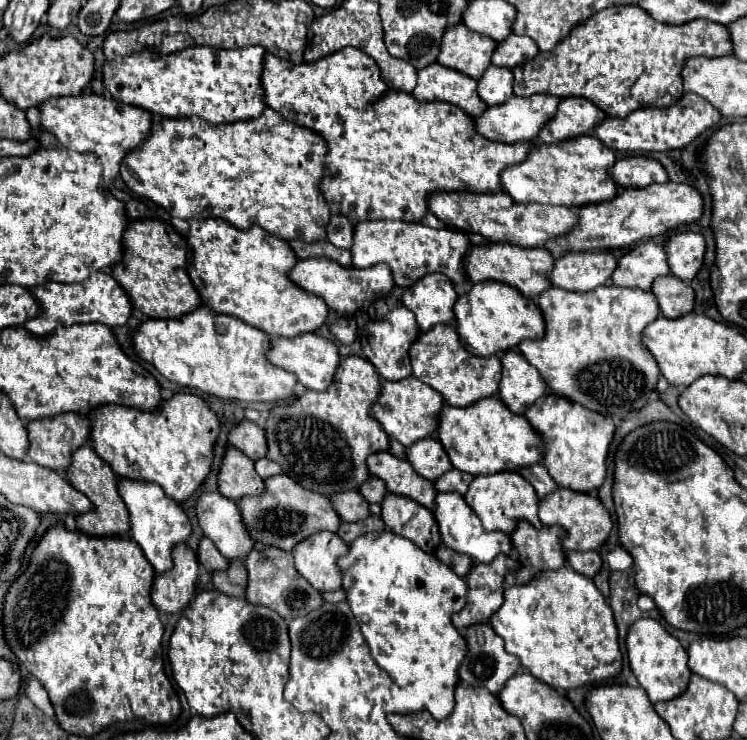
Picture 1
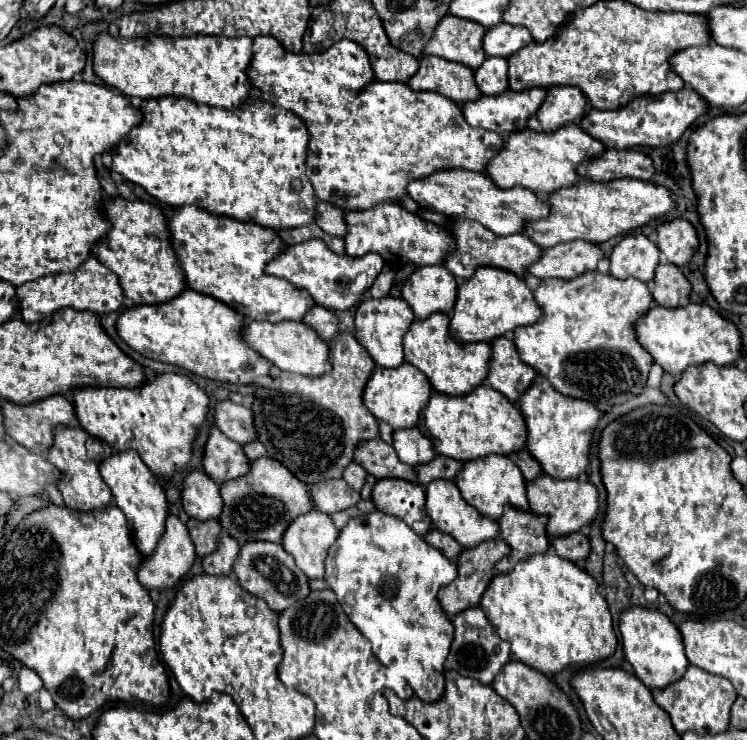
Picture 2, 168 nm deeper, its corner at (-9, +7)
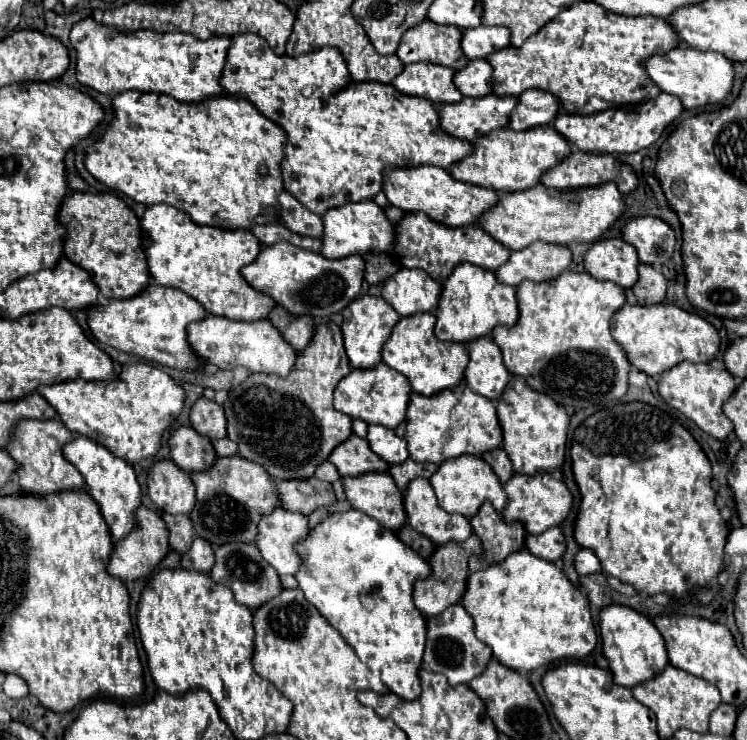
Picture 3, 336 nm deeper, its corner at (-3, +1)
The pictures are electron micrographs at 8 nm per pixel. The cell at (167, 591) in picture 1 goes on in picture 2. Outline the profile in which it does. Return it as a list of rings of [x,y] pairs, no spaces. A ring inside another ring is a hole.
[[[170,514],[166,518],[164,538],[160,538],[156,550],[150,556],[144,556],[140,562],[140,584],[156,590],[172,588],[184,574],[188,574],[194,558],[196,550],[186,526],[178,520],[178,516]]]

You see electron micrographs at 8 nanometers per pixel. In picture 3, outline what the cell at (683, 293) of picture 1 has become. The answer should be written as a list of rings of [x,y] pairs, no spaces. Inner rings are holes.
[[[640,264],[638,266],[638,284],[632,288],[634,296],[638,298],[640,306],[652,306],[652,304],[660,304],[666,298],[666,278],[660,270],[656,270],[654,266],[646,266]]]

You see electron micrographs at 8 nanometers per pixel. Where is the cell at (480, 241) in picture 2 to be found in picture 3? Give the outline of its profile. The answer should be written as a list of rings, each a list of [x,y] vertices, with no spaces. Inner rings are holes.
[[[408,212],[402,222],[396,224],[398,228],[398,248],[394,250],[398,260],[406,268],[420,268],[426,270],[434,280],[444,282],[452,270],[462,264],[470,262],[482,266],[486,270],[498,270],[502,264],[508,262],[512,250],[504,244],[498,244],[490,234],[486,234],[480,226],[446,226],[442,222],[430,220],[424,212]]]

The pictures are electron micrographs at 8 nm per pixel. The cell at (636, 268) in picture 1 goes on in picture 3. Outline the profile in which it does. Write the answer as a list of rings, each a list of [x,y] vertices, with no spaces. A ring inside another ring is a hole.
[[[622,238],[598,240],[586,254],[584,266],[596,280],[610,280],[622,288],[638,282],[638,252]]]

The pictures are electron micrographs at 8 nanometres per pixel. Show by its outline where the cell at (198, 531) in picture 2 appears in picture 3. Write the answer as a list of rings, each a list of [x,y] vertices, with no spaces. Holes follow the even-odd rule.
[[[162,514],[168,530],[170,530],[170,546],[178,554],[186,554],[194,542],[194,524],[188,516],[172,516]]]

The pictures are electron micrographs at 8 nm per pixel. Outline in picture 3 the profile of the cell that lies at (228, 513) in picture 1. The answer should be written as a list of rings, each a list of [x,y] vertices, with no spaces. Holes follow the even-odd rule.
[[[158,462],[148,476],[150,500],[168,514],[190,514],[196,506],[196,486],[174,462]]]

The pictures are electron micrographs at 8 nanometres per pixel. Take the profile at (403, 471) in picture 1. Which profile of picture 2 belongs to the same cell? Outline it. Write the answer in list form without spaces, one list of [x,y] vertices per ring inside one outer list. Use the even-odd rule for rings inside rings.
[[[372,438],[372,442],[362,442],[356,446],[356,464],[360,464],[374,478],[402,478],[416,482],[416,470],[396,458],[396,452],[390,444],[380,438]]]

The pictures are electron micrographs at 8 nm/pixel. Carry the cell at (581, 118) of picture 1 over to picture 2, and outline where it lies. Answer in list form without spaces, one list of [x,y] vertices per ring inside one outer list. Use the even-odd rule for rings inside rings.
[[[552,86],[546,90],[546,98],[540,110],[528,118],[528,128],[554,132],[560,126],[580,122],[584,116],[586,98],[576,90],[576,86]]]

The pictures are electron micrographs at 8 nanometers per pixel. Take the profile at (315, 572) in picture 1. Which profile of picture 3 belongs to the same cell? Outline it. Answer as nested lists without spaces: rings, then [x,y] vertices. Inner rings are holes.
[[[276,508],[270,516],[260,520],[258,530],[256,546],[262,552],[262,558],[274,566],[280,576],[296,576],[302,566],[302,556],[298,554],[296,544],[310,534],[308,518],[300,512]]]

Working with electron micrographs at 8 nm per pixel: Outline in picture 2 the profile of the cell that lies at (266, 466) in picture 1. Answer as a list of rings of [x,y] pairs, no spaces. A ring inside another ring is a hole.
[[[252,440],[252,442],[244,444],[244,452],[246,452],[246,456],[248,456],[250,460],[256,460],[256,458],[260,458],[260,456],[266,456],[266,448],[260,446],[258,440]]]

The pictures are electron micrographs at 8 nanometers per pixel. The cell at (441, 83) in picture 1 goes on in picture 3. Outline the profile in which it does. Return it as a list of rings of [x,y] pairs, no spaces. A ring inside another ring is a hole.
[[[416,62],[404,66],[404,72],[394,78],[394,88],[408,96],[422,96],[436,104],[454,104],[462,94],[452,82],[454,70],[430,62]]]

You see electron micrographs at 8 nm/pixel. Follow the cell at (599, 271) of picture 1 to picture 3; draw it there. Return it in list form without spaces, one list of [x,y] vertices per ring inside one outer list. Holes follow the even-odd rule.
[[[532,244],[530,248],[514,252],[504,268],[496,270],[496,276],[508,286],[518,286],[524,280],[540,284],[558,278],[570,268],[570,264],[572,252],[568,246]]]

